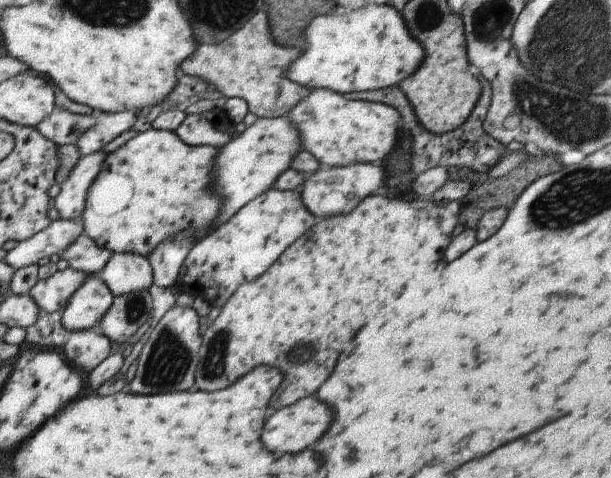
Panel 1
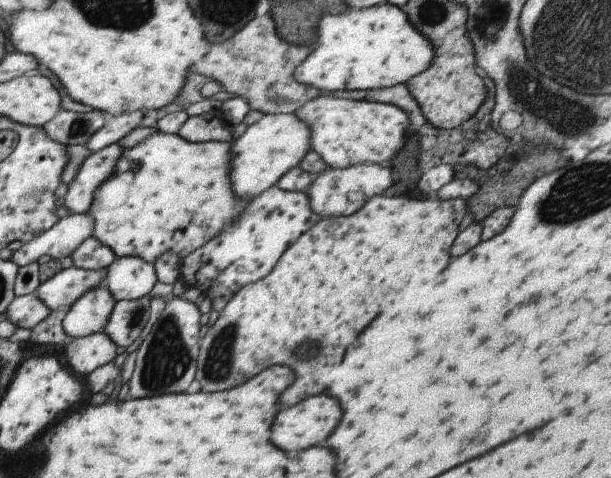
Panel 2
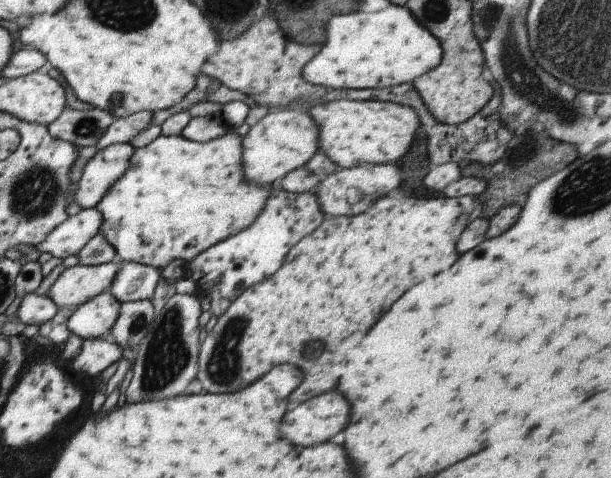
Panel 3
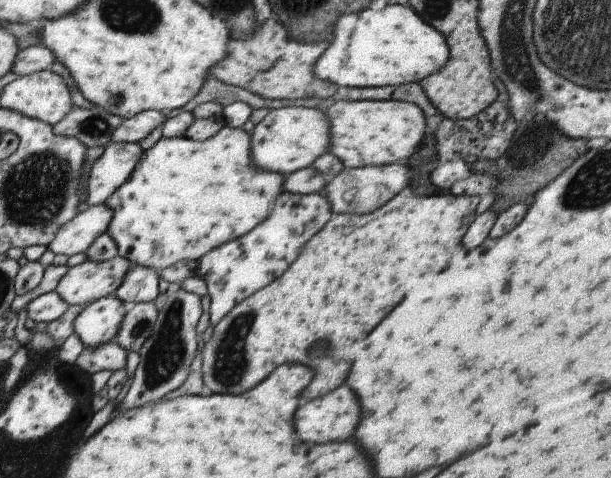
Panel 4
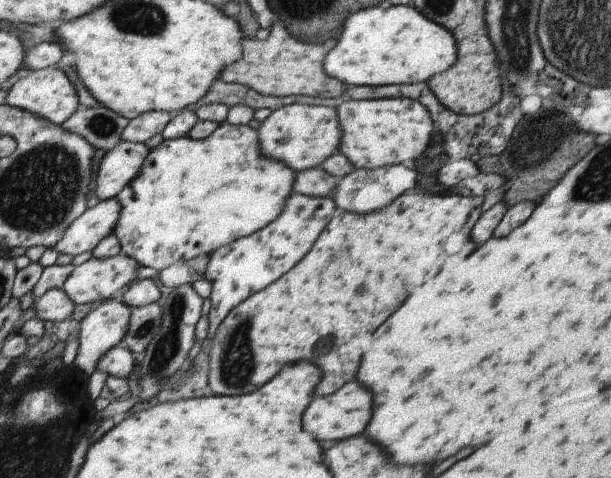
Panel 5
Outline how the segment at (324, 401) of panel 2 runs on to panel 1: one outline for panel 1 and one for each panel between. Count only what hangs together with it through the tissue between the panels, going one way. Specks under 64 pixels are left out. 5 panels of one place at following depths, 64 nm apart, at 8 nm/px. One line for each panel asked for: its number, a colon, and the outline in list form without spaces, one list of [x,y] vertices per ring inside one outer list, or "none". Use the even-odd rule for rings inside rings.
1: [[[307,396],[299,402],[295,402],[289,408],[281,408],[277,410],[263,426],[263,446],[271,452],[287,452],[287,454],[295,454],[305,450],[307,446],[311,446],[331,424],[331,410],[327,408],[327,404],[323,404],[321,400],[317,400],[317,396]]]

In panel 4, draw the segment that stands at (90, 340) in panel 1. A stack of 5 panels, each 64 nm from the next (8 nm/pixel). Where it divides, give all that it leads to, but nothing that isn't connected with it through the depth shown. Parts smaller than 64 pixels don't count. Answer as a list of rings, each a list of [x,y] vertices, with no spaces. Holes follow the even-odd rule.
[[[115,340],[109,344],[103,344],[99,348],[83,348],[83,352],[77,356],[75,366],[89,374],[97,372],[115,372],[119,368],[125,368],[125,356],[129,352],[121,348]]]

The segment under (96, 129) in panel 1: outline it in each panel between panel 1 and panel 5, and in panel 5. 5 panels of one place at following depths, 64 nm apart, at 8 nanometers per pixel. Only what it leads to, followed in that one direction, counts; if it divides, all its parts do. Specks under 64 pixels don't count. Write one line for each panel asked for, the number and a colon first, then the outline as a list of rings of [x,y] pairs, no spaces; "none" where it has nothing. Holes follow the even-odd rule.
2: [[[137,110],[137,112],[131,112],[131,114],[105,116],[105,118],[107,118],[107,122],[103,124],[103,128],[97,130],[97,132],[89,138],[89,142],[85,144],[91,154],[95,154],[95,152],[99,152],[99,150],[103,150],[103,148],[107,148],[107,146],[111,146],[111,144],[117,144],[117,142],[119,142],[123,136],[127,136],[131,130],[139,128],[141,122],[143,122],[143,118],[145,118],[145,114]]]
3: [[[137,112],[137,114],[131,114],[127,118],[119,118],[115,120],[107,130],[105,134],[101,136],[101,140],[95,144],[99,150],[111,146],[111,144],[129,144],[129,140],[139,134],[141,130],[153,126],[153,112]]]
4: [[[147,110],[141,112],[129,120],[123,120],[119,124],[119,128],[115,128],[113,132],[113,142],[123,142],[123,144],[137,144],[139,140],[143,140],[151,130],[155,130],[157,126],[167,122],[167,112],[159,112],[159,110]]]
5: [[[147,112],[143,116],[137,116],[135,120],[129,120],[125,130],[121,132],[121,142],[143,144],[151,136],[161,134],[171,118],[173,114],[169,112]]]

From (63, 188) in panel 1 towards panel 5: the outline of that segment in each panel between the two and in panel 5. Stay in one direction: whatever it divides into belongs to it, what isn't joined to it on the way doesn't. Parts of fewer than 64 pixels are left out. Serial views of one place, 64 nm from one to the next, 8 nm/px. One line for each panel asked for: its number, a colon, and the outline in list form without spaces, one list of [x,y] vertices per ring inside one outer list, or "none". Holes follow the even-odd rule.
2: [[[111,144],[87,156],[59,204],[63,204],[71,214],[85,214],[95,200],[95,190],[115,174],[115,166],[123,152],[125,148]]]
3: [[[111,144],[99,150],[85,166],[77,190],[73,192],[73,202],[83,210],[95,208],[103,196],[117,184],[117,180],[127,172],[135,148],[129,144]]]
4: [[[123,142],[109,144],[101,154],[101,158],[95,160],[95,164],[89,170],[83,200],[89,206],[105,204],[109,196],[117,188],[121,188],[121,184],[131,176],[141,156],[143,150],[139,148],[139,144],[123,144]]]
5: [[[121,142],[111,152],[105,152],[95,180],[95,196],[99,202],[115,198],[131,180],[135,180],[147,154],[149,148],[145,148],[145,144],[133,142]]]

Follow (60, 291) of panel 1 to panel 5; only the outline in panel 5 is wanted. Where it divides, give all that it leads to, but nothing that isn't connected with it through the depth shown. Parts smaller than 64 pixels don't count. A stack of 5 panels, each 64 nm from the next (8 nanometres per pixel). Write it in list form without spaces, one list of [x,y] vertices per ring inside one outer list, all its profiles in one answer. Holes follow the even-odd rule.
[[[123,254],[105,258],[105,260],[91,258],[85,264],[77,266],[67,276],[61,290],[75,302],[75,306],[79,306],[79,304],[101,304],[101,302],[111,300],[119,290],[125,292],[129,288],[129,284],[137,278],[137,268],[139,268],[139,262],[133,260],[131,256],[123,256]]]

